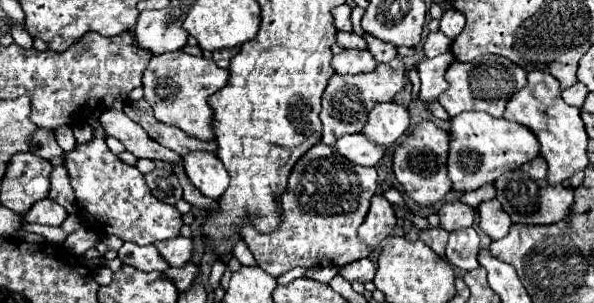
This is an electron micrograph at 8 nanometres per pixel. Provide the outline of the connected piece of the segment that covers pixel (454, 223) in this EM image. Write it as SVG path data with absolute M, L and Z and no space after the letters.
M460 200L446 202L438 210L438 218L440 218L440 226L448 232L468 228L468 226L474 224L474 208L460 202Z

